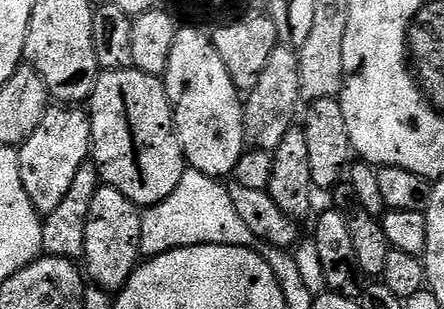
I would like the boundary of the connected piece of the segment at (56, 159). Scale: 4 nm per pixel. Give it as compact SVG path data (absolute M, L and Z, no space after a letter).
M76 104L49 105L38 128L35 128L29 138L19 145L18 153L20 155L20 175L34 208L41 216L54 212L54 208L58 208L58 204L62 204L62 196L69 190L74 176L78 173L78 168L82 168L82 164L89 161L92 153L92 119L89 111Z

